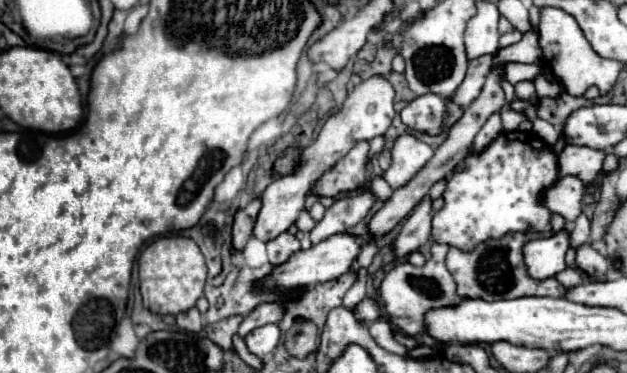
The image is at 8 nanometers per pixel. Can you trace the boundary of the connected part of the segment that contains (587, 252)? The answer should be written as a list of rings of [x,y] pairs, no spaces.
[[[582,245],[576,253],[576,265],[584,273],[588,273],[590,281],[606,281],[610,271],[610,261],[594,251],[590,245]]]

